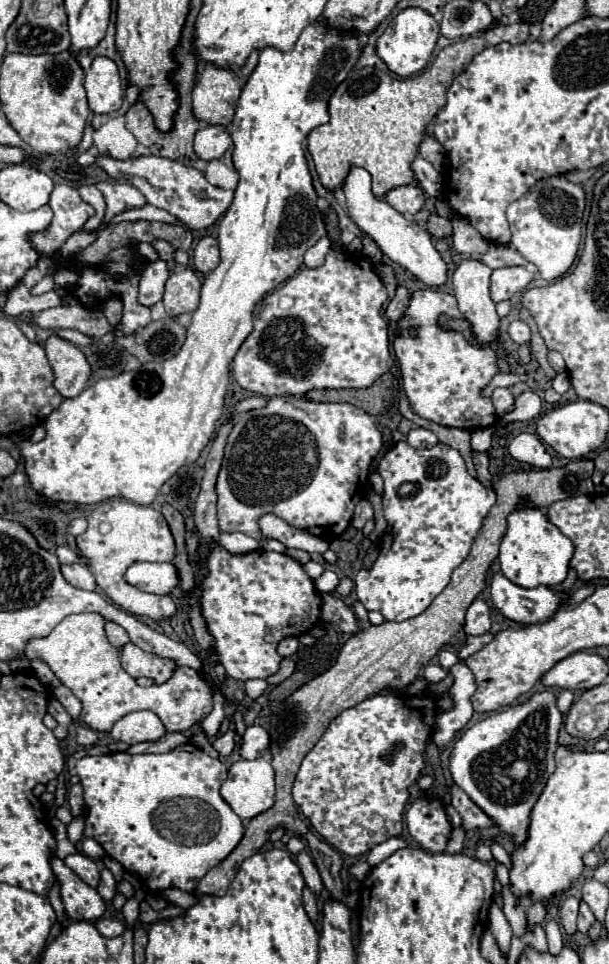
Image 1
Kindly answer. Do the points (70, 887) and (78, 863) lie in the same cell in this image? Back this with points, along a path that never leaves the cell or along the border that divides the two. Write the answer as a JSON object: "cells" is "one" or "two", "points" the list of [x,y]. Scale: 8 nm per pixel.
{"cells":"two","points":[[64,861],[85,884],[97,889]]}

